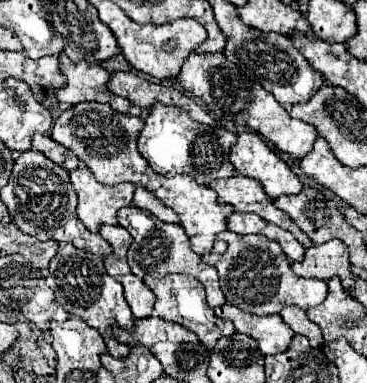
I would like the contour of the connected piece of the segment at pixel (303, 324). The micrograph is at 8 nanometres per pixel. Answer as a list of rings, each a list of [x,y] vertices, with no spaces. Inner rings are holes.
[[[284,307],[284,311],[280,311],[280,317],[290,325],[290,329],[294,333],[306,335],[310,339],[312,347],[322,347],[324,339],[322,339],[322,331],[320,327],[316,327],[316,323],[312,323],[310,319],[306,319],[306,311],[300,311],[298,307]]]

